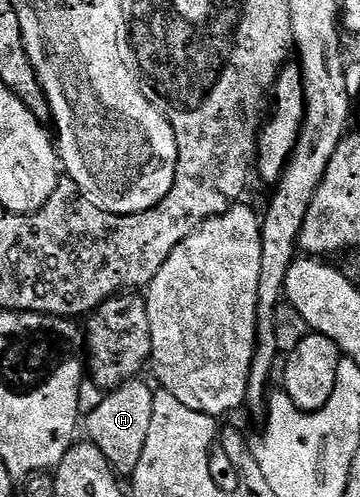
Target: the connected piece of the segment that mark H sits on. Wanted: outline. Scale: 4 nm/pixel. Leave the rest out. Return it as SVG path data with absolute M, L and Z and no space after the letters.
M133 381L123 384L109 393L104 394L102 402L97 406L96 411L91 415L85 416L84 431L88 434L89 442L96 444L100 449L100 453L104 453L104 457L108 457L110 466L115 472L133 473L136 465L140 465L140 453L144 453L144 441L148 438L148 429L152 426L152 401L154 400L155 388L149 387L141 381Z

